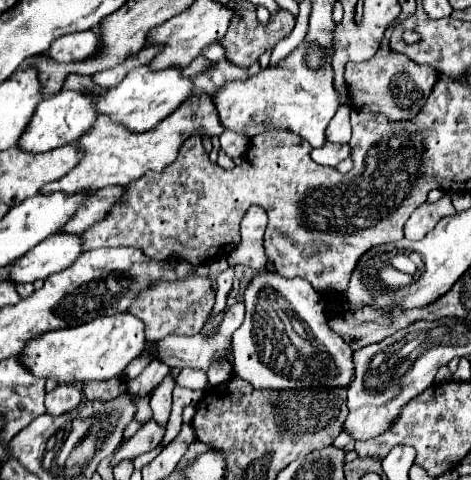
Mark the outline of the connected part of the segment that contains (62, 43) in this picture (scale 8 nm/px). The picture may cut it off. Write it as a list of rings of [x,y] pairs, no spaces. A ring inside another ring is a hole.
[[[85,30],[55,39],[47,53],[53,61],[71,63],[71,61],[83,61],[83,59],[91,57],[91,53],[95,53],[97,45],[99,45],[97,33],[93,30]]]

